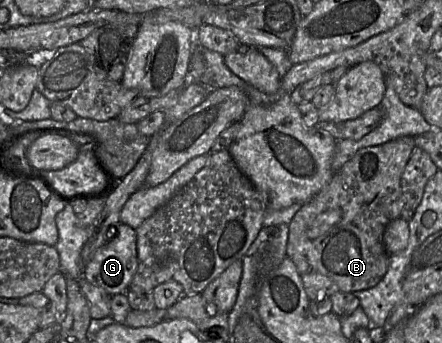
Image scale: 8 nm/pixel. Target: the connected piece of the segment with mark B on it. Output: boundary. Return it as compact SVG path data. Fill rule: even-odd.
M403 136L382 145L360 149L334 173L327 186L303 204L289 224L287 243L287 256L294 262L301 276L311 272L322 274L331 279L338 286L339 291L344 293L370 289L383 279L390 259L383 245L383 234L392 220L401 217L404 207L401 176L415 148L415 137ZM329 209L340 209L341 221L325 235L310 240L307 236L309 226L317 215Z

